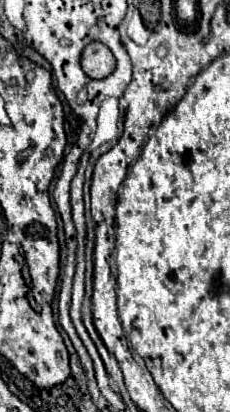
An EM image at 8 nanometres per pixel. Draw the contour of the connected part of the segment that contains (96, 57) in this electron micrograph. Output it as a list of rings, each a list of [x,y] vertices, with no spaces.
[[[90,43],[84,51],[82,51],[82,69],[88,77],[92,79],[104,79],[108,77],[114,67],[116,67],[116,59],[112,55],[112,51],[104,45],[104,43]]]

